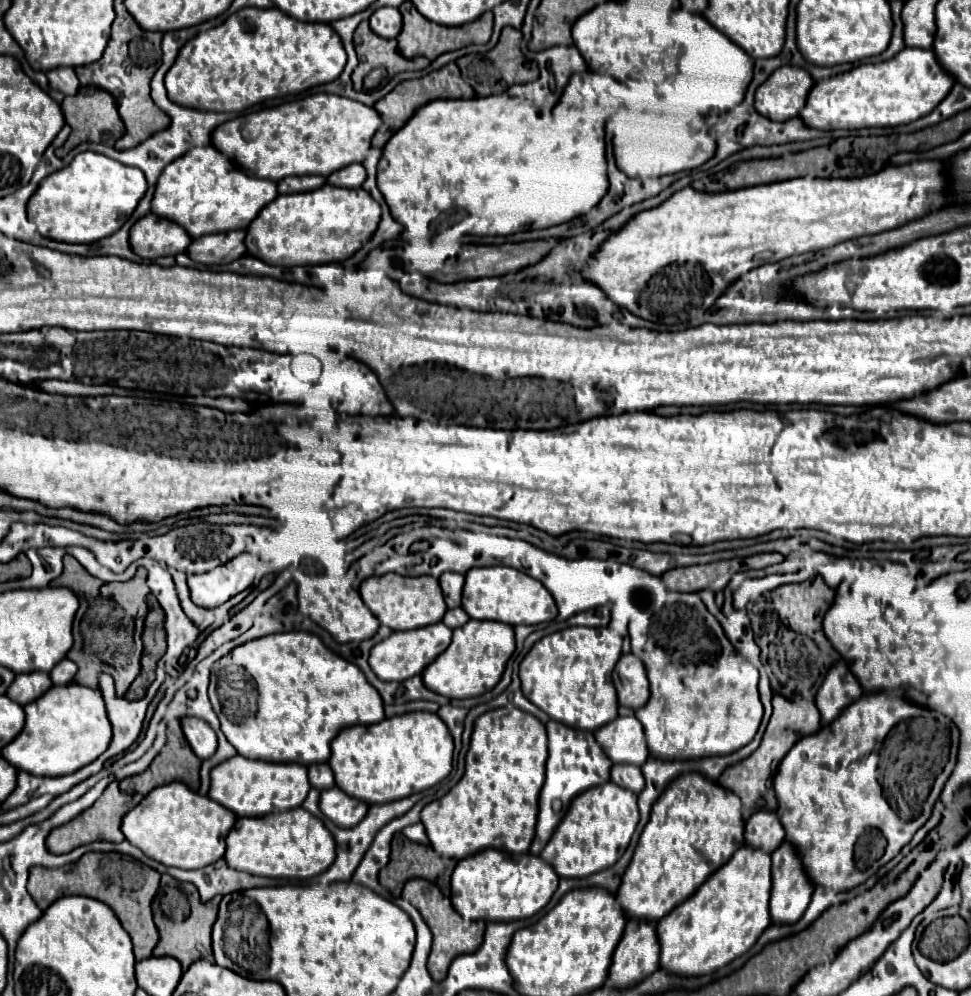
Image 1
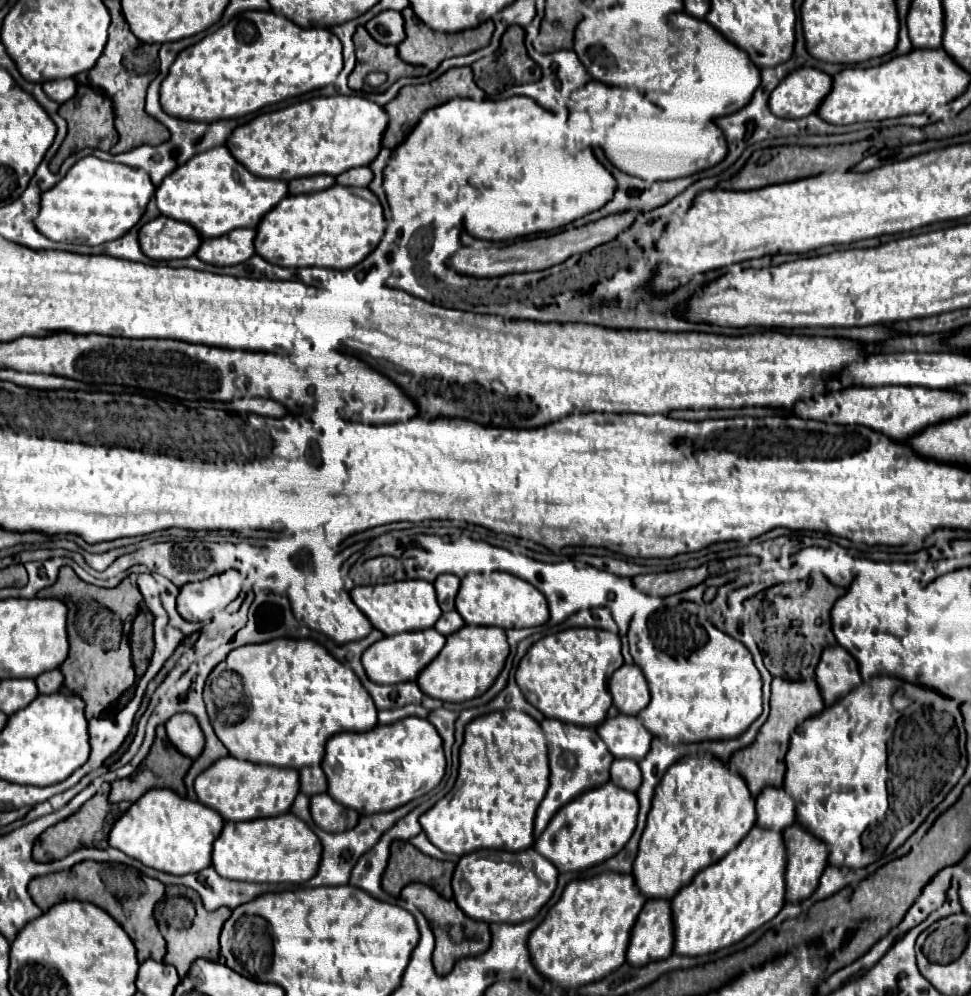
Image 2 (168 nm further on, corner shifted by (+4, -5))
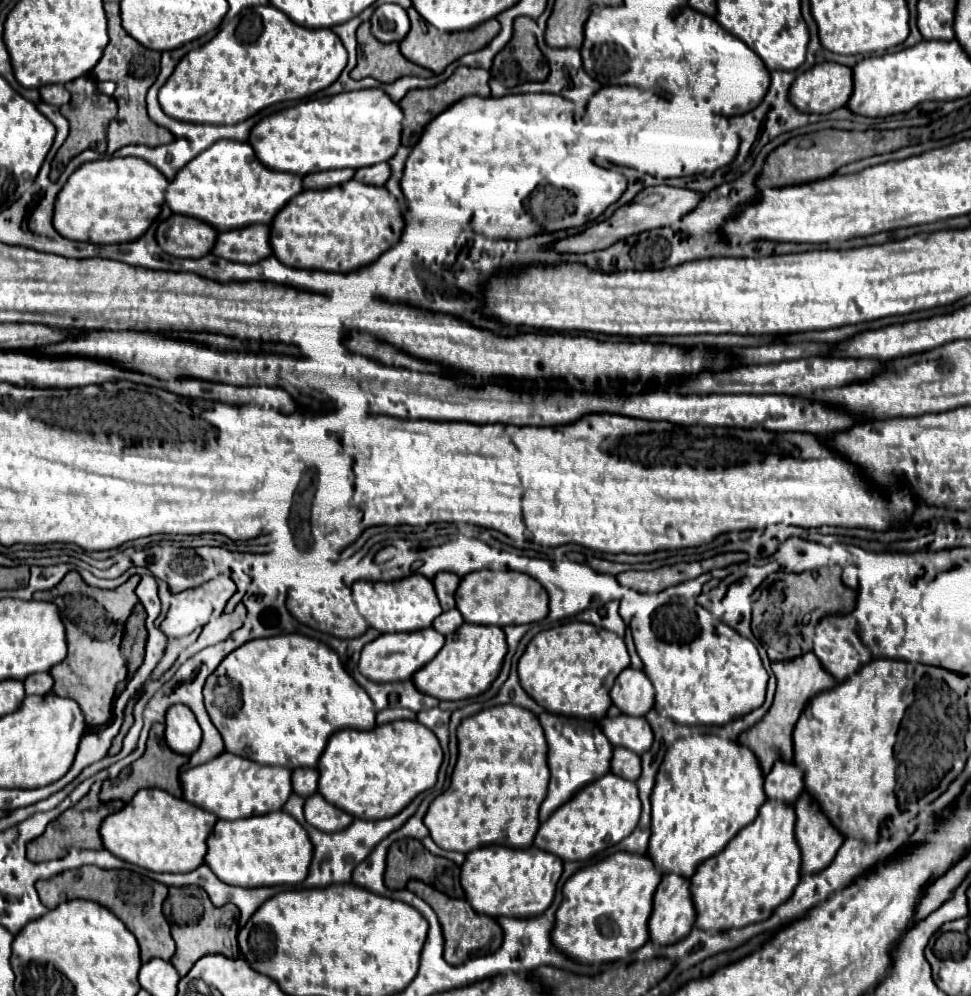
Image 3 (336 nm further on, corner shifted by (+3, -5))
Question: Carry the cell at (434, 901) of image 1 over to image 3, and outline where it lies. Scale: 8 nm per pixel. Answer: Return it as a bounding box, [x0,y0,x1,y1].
[407,881,503,965]

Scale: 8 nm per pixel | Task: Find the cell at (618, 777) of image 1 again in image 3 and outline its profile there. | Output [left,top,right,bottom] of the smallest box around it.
[611,747,641,781]

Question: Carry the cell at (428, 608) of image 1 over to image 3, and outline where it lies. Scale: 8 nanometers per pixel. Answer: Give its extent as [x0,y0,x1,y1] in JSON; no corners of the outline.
[351,575,441,633]

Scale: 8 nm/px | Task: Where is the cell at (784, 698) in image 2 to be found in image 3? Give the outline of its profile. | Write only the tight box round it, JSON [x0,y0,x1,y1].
[739,653,835,775]

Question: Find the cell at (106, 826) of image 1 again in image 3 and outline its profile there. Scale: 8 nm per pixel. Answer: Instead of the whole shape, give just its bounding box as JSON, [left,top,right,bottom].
[27,781,109,863]

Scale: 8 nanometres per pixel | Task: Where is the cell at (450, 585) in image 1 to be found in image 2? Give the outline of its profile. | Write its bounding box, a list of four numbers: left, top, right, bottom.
[434,573,460,613]

